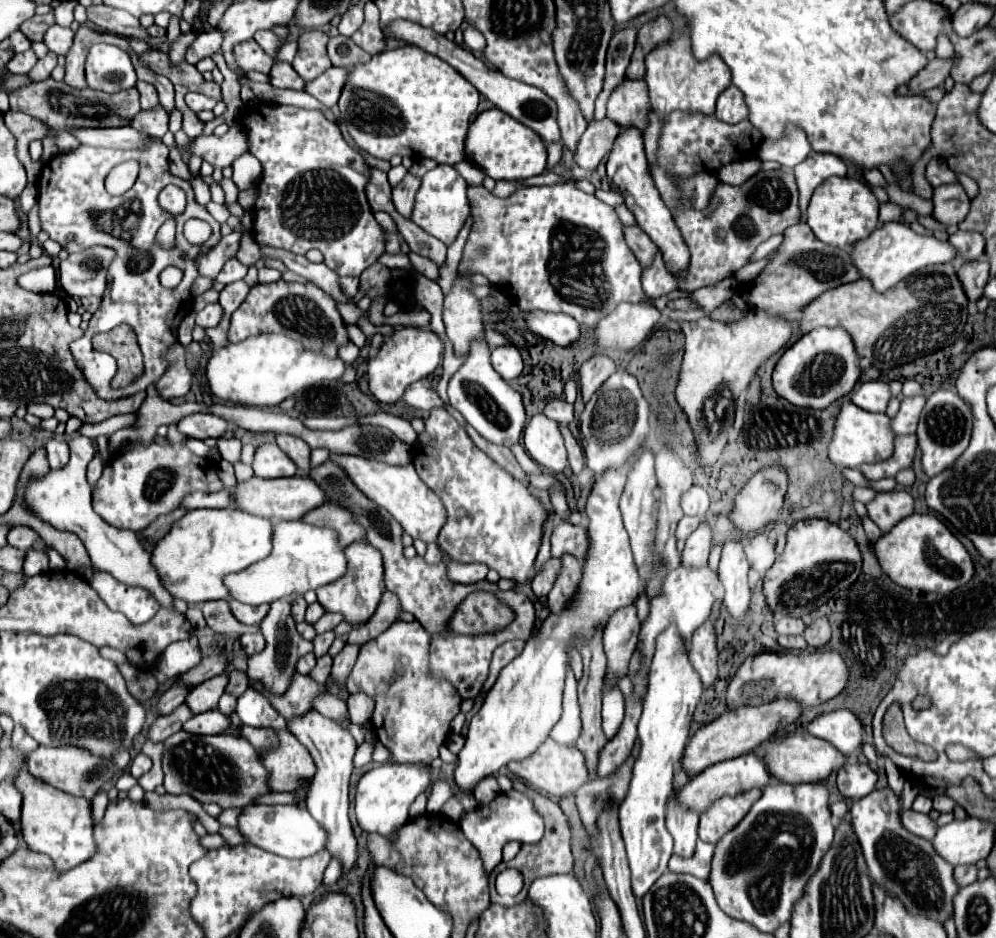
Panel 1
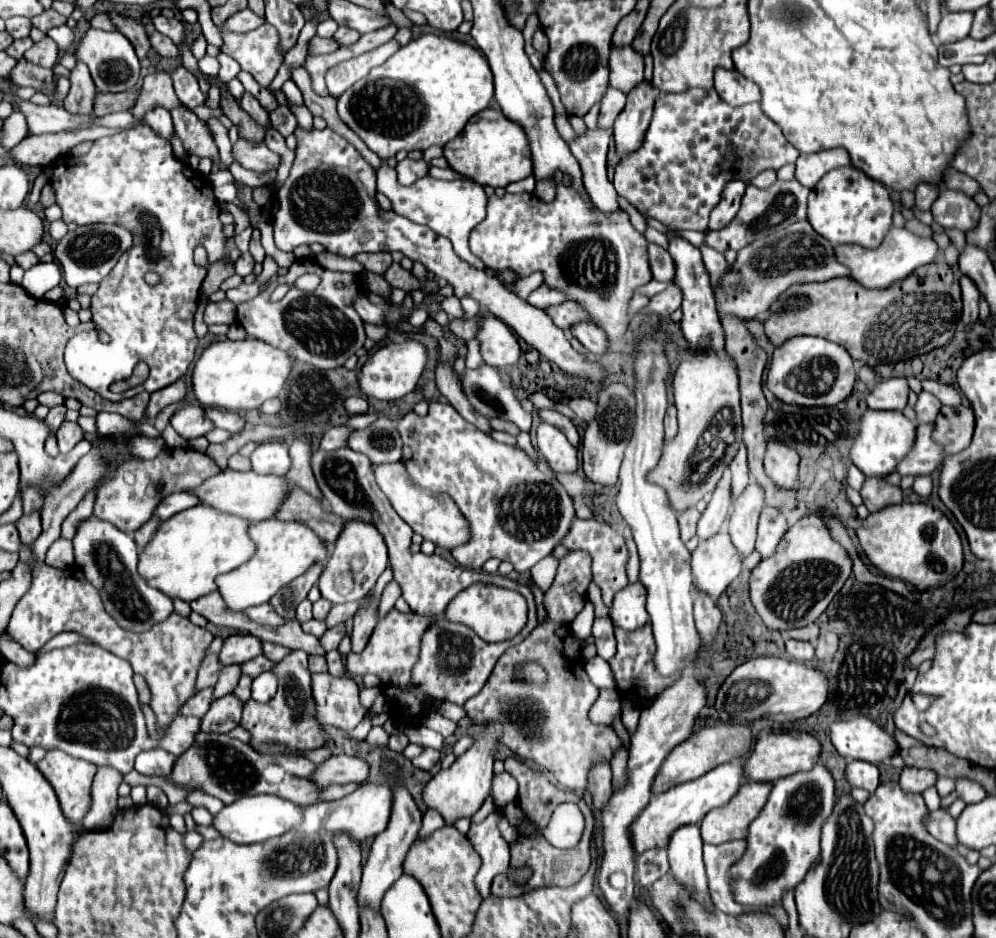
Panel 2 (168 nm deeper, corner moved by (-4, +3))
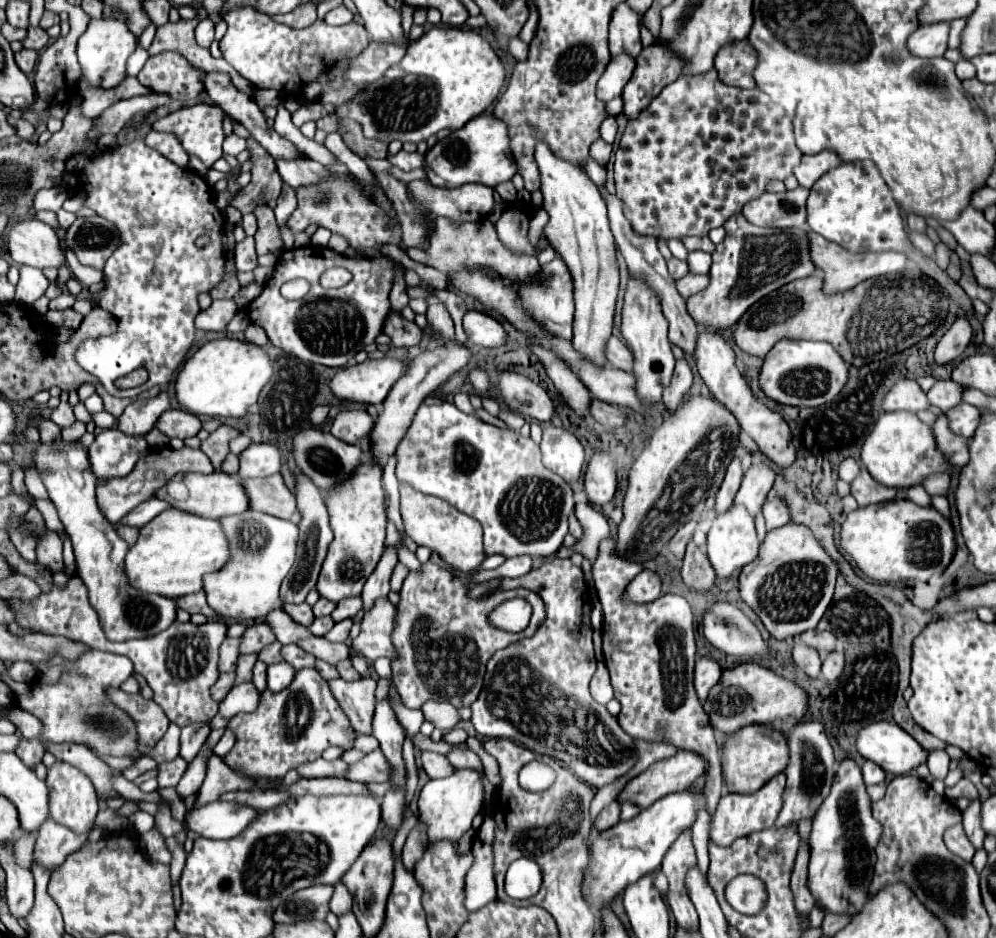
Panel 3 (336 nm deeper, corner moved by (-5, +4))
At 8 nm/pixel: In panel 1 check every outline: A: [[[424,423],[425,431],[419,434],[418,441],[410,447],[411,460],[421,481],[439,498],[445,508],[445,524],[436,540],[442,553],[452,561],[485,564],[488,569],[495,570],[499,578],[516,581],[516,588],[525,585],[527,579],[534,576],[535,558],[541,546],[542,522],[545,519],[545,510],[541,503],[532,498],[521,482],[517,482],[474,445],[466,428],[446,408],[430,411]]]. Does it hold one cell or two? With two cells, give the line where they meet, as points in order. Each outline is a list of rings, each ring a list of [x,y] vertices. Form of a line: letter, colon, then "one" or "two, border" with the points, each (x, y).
A: one

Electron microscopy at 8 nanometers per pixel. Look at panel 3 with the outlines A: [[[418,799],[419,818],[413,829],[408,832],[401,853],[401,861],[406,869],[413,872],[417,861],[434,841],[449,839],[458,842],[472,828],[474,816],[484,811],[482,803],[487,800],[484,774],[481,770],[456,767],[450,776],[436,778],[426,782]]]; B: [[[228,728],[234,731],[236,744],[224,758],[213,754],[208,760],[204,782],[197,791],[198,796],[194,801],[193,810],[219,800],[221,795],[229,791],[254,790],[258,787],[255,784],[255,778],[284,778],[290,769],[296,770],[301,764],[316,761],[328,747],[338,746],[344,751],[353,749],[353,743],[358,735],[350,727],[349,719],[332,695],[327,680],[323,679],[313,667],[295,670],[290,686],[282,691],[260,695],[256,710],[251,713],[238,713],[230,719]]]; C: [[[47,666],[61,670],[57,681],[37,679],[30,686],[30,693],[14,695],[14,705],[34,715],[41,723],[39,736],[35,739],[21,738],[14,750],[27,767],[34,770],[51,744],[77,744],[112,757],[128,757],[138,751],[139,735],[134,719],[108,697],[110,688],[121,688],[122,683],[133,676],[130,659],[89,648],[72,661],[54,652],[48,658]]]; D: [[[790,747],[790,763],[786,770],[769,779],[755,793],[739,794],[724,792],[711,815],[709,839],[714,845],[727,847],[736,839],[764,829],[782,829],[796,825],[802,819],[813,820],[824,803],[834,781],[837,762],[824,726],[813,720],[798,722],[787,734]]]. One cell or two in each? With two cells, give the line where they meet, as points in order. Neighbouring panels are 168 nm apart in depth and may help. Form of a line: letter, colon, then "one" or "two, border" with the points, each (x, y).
A: two, border (418, 819), (426, 826), (426, 841), (428, 844)
B: two, border (223, 758), (229, 766), (253, 779)
C: one
D: two, border (783, 771), (785, 781), (781, 795), (782, 804), (773, 827)

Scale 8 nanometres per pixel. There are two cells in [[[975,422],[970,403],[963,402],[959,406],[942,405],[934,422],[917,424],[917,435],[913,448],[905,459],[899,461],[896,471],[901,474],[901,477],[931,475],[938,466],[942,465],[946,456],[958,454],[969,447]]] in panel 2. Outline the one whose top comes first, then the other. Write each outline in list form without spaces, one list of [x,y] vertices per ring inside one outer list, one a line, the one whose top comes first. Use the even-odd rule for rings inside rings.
[[[963,402],[959,406],[942,405],[934,421],[932,438],[942,444],[946,456],[958,454],[971,444],[975,422],[970,403]]]
[[[934,422],[918,423],[917,435],[912,450],[900,460],[896,471],[902,476],[931,475],[941,466],[946,457],[942,444],[932,438]]]

